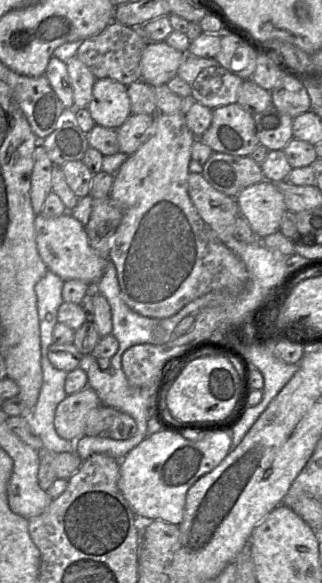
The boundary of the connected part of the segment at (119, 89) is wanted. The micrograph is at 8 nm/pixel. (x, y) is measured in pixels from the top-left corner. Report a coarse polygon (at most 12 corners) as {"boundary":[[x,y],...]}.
{"boundary":[[96,79],[87,109],[118,129],[132,114],[127,86]]}

